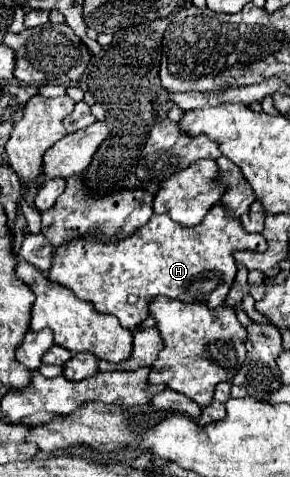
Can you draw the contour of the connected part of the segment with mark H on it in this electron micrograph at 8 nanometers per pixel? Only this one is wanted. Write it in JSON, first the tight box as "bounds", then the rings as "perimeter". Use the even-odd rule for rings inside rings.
{"bounds":[49,205,267,329],"perimeter":[[[213,205],[211,211],[205,215],[205,219],[191,229],[173,223],[169,215],[153,215],[149,223],[129,239],[121,239],[105,245],[97,241],[79,239],[75,243],[57,247],[53,251],[53,267],[49,269],[49,281],[61,283],[69,291],[73,291],[79,299],[89,301],[97,311],[115,315],[125,329],[133,329],[147,319],[145,301],[157,295],[165,295],[185,303],[205,303],[211,309],[219,307],[225,301],[237,275],[237,265],[233,255],[243,249],[263,253],[267,249],[267,241],[263,239],[261,233],[247,233],[241,227],[239,219],[225,219],[221,205]]]}

